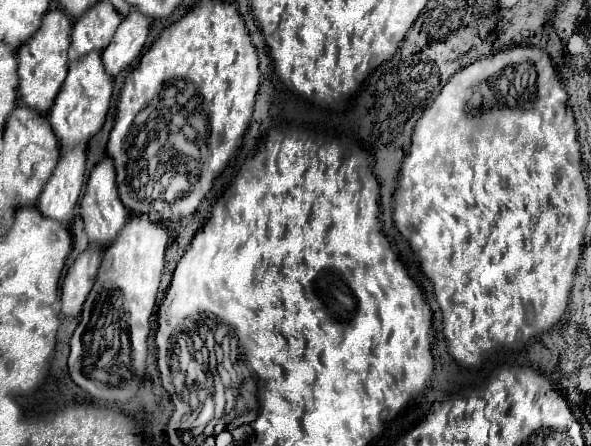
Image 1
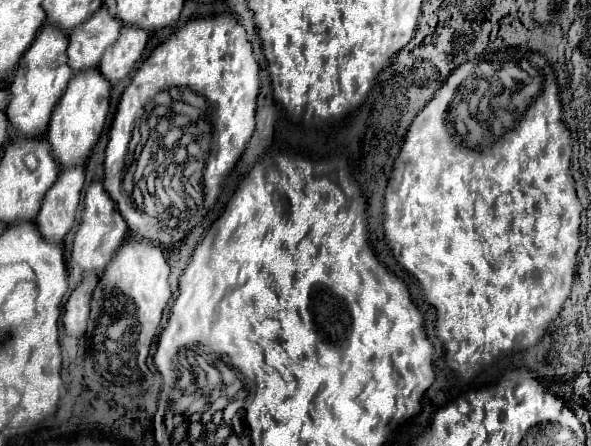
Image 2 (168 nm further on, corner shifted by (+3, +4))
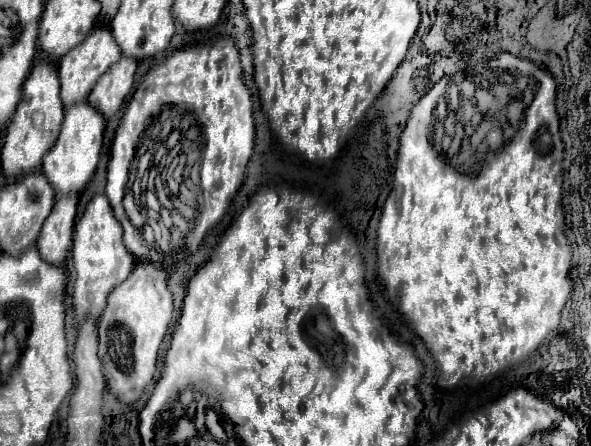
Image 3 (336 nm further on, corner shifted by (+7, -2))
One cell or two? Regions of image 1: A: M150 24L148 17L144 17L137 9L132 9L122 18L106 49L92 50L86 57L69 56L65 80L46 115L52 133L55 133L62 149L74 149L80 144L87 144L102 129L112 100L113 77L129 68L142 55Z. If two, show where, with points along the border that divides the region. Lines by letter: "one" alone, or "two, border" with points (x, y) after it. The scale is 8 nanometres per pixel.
A: two, border (102, 51), (100, 54), (102, 66), (112, 77)

